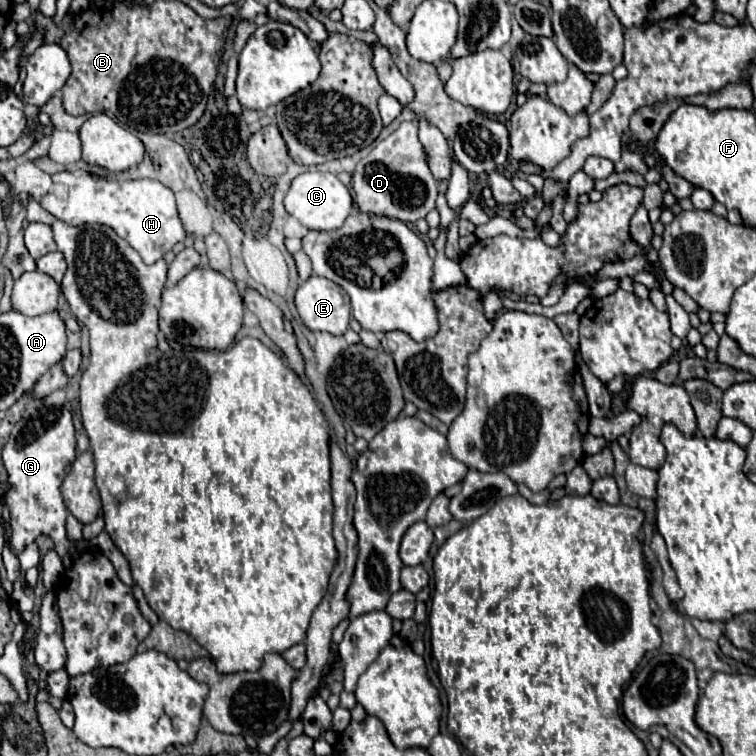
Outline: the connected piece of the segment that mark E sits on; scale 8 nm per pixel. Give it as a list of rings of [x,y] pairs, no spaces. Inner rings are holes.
[[[312,275],[296,291],[296,309],[310,331],[344,335],[350,323],[348,293],[324,277]]]

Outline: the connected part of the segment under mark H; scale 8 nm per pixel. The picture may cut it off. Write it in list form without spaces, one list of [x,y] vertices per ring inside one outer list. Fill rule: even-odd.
[[[56,173],[52,177],[56,183],[66,185],[70,191],[66,197],[58,199],[48,193],[40,199],[40,205],[50,211],[56,219],[82,225],[82,223],[104,223],[112,227],[122,239],[126,239],[142,257],[146,265],[162,259],[178,241],[186,239],[184,225],[180,223],[176,201],[172,189],[156,179],[130,179],[124,183],[110,183],[106,179],[78,179],[72,173]]]

